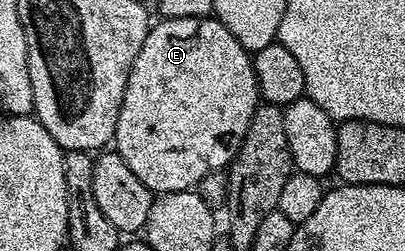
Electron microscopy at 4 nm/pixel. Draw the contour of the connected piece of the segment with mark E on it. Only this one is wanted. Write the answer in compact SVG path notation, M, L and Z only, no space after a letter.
M214 16L202 17L201 19L160 20L148 29L145 43L141 43L141 51L137 51L137 59L133 59L133 67L129 71L129 79L117 119L113 149L114 152L121 155L121 159L125 159L129 171L133 171L133 175L137 175L137 179L141 179L141 183L145 183L145 187L151 189L152 194L176 193L186 189L194 190L195 184L206 173L215 173L218 169L223 171L230 166L231 160L235 158L245 139L245 131L249 131L249 123L253 119L255 110L259 108L260 104L261 98L257 87L257 75L255 74L255 62L252 54L248 53L245 47L241 47L241 43L237 43L237 39L233 39L233 35L229 35L229 31L220 21L216 21Z

